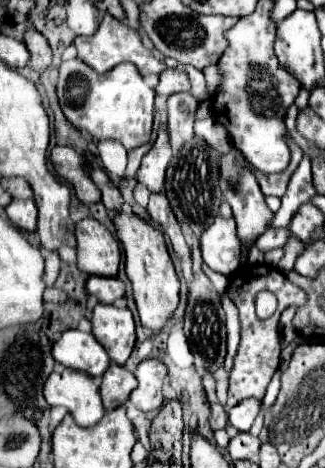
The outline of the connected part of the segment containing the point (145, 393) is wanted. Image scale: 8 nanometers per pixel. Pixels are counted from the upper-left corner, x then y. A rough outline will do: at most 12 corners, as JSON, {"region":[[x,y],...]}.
{"region":[[143,360],[133,372],[139,386],[129,402],[143,412],[163,404],[167,368]]}

